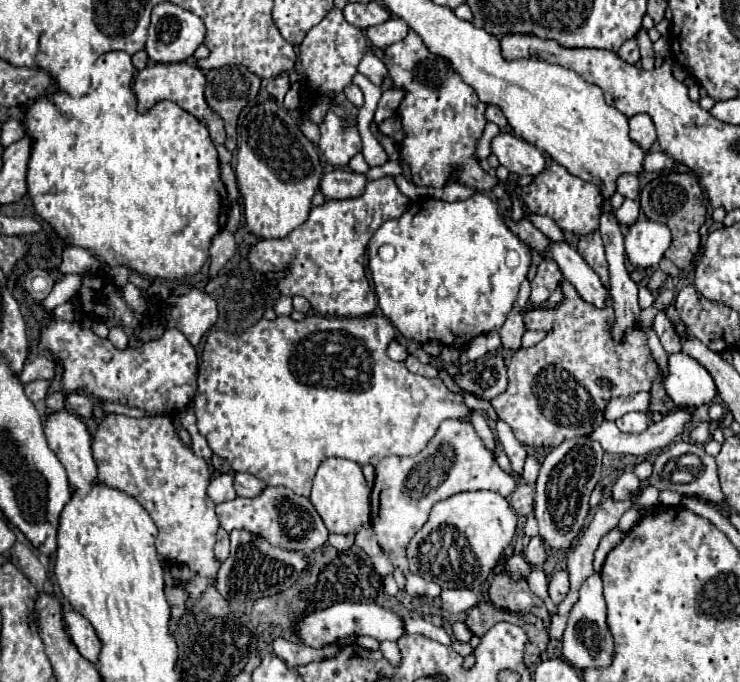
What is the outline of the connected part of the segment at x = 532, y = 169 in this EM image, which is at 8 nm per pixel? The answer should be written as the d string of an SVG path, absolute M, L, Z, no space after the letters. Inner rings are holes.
M500 132L492 140L492 152L516 176L538 176L546 170L546 152L508 132Z

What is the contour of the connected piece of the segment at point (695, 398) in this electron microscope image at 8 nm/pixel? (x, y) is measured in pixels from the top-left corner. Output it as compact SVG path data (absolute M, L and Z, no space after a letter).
M684 352L668 356L668 374L660 372L660 378L678 408L710 406L718 394L710 372Z

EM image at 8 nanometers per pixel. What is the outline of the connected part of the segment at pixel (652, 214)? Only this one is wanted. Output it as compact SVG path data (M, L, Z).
M688 172L660 174L652 182L648 182L644 186L644 190L640 192L640 206L642 206L644 214L650 220L662 222L662 224L666 224L670 228L672 244L670 244L670 248L668 248L668 252L664 256L670 258L680 272L688 272L692 268L694 258L696 258L698 248L700 248L698 230L706 222L704 194L702 194L702 188L698 184L698 180Z

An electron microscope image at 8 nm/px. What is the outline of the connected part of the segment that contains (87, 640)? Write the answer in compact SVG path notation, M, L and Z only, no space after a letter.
M64 610L62 612L64 628L72 644L78 648L78 652L90 660L92 664L98 662L98 652L100 652L100 640L92 628L92 624L78 612L74 610Z

